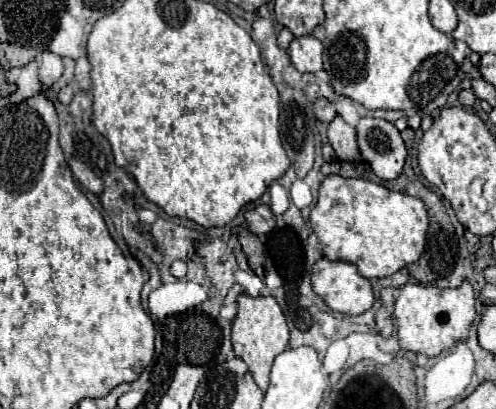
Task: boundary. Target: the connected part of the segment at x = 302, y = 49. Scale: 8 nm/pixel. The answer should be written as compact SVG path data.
M315 36L293 38L287 52L289 52L293 66L299 72L319 72L319 70L323 70L323 62L321 62L323 44L319 44L319 40Z

